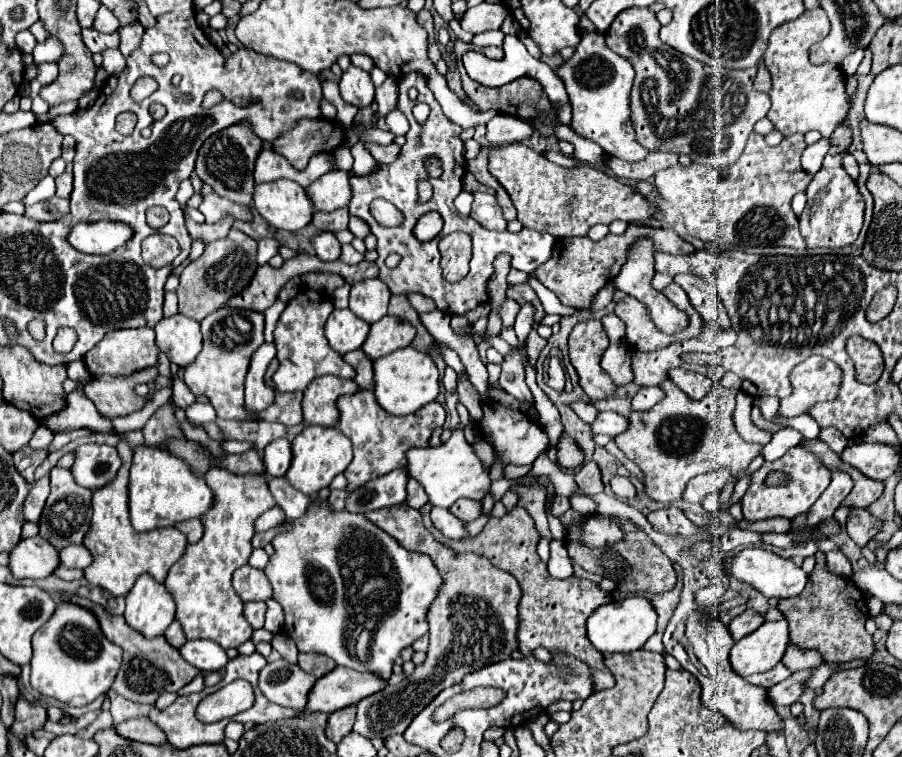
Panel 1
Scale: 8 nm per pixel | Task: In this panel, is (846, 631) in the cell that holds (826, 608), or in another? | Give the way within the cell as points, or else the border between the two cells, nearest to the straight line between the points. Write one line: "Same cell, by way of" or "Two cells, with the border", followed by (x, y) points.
Same cell, by way of (836, 619)

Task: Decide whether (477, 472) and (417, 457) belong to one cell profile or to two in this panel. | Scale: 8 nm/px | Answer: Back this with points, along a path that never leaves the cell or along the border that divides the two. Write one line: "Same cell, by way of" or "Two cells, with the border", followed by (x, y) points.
Same cell, by way of (447, 467)

